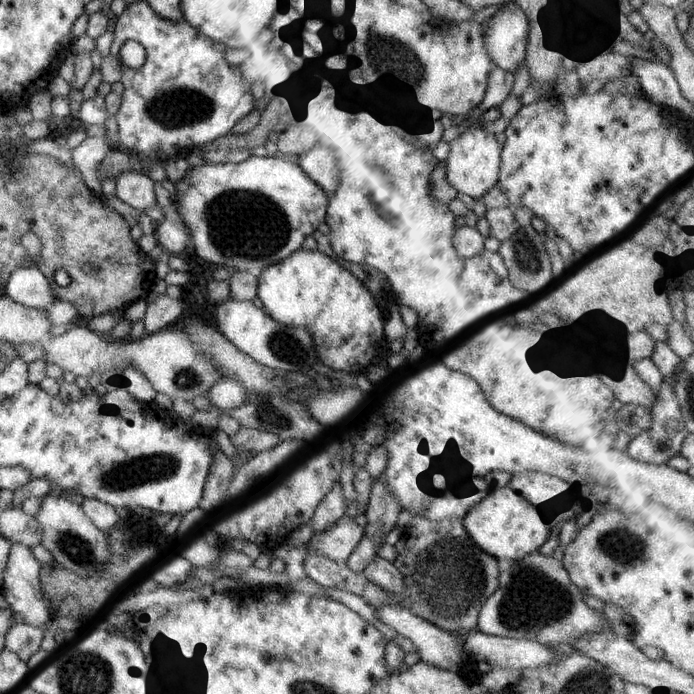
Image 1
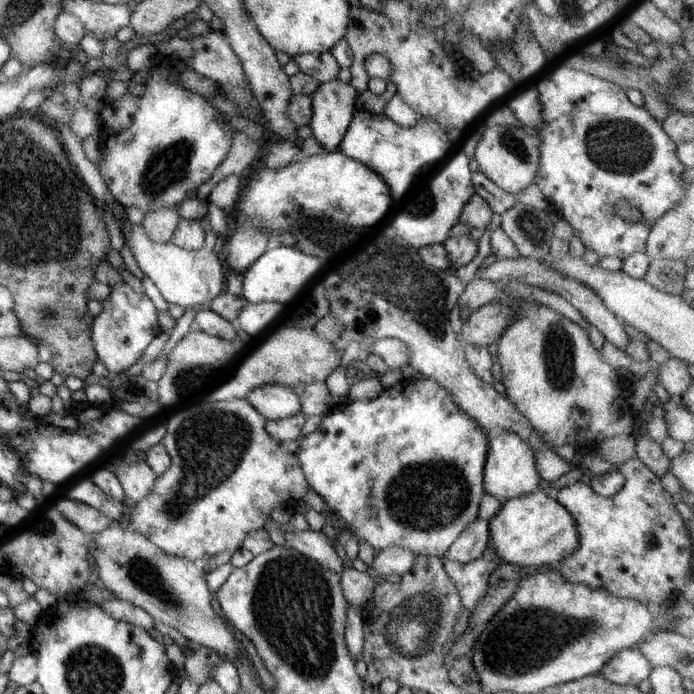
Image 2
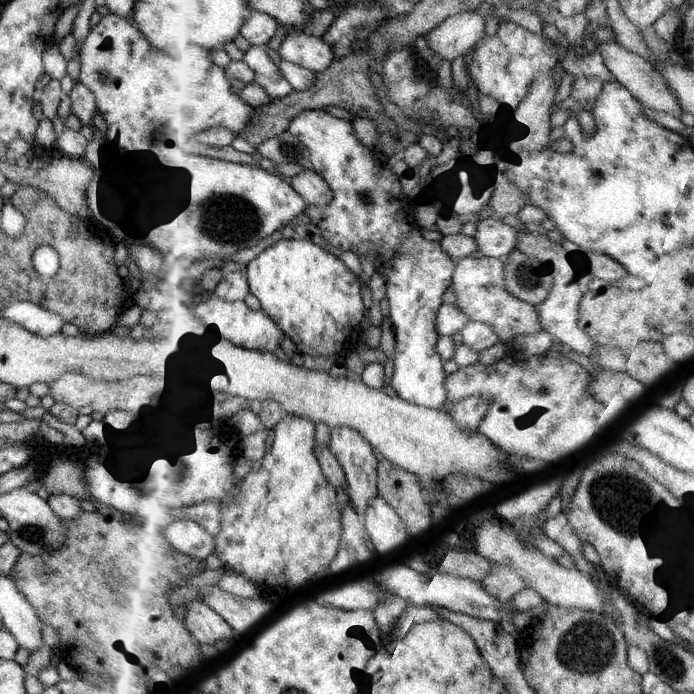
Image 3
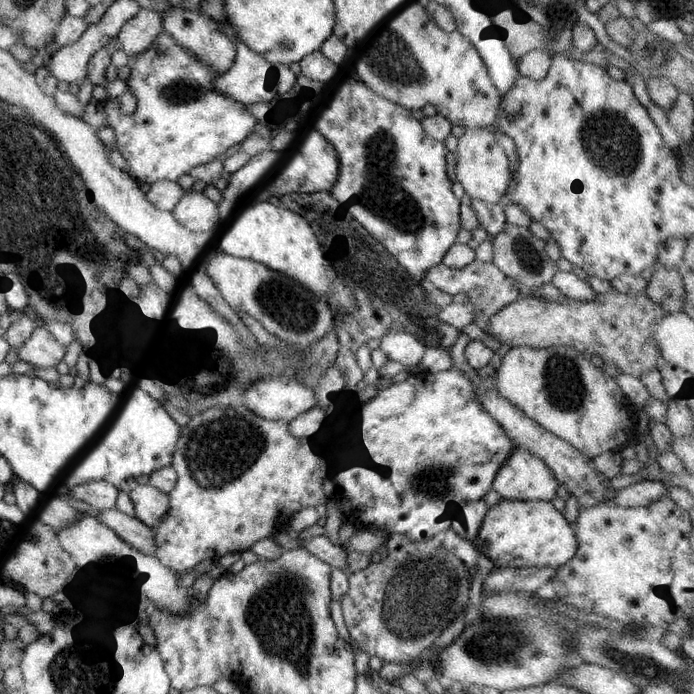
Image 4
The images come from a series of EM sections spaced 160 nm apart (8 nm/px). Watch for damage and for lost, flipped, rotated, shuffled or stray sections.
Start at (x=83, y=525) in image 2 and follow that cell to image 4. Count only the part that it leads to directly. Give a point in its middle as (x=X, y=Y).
(x=54, y=512)

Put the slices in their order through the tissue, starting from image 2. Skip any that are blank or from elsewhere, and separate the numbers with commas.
2, 4, 1, 3

